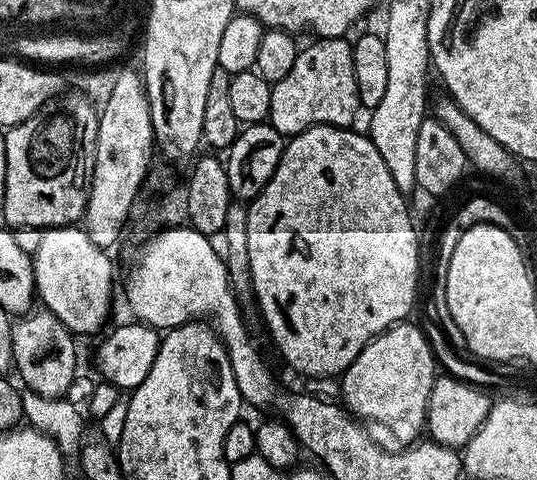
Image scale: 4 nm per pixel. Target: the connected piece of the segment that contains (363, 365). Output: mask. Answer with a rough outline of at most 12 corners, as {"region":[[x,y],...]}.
{"region":[[400,322],[341,373],[352,416],[395,416],[420,439],[437,375],[427,336]]}

